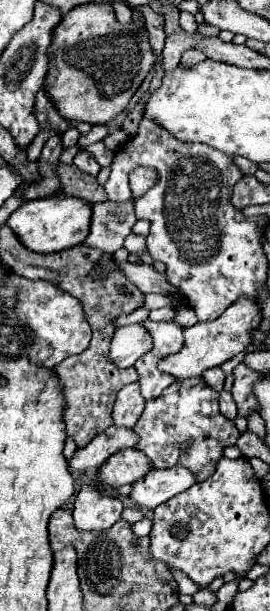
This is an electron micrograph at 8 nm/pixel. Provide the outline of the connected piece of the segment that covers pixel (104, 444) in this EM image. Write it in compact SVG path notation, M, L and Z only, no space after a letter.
M111 426L105 432L101 432L99 436L95 436L95 440L91 440L91 444L87 444L85 448L77 450L75 456L69 460L69 468L71 470L89 470L89 468L99 468L109 456L133 448L137 444L139 436L125 426Z

